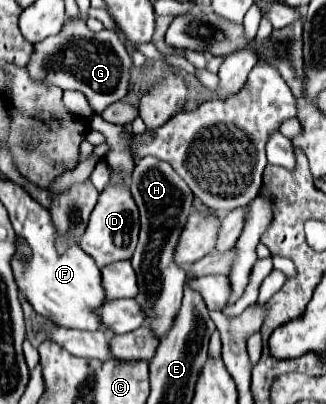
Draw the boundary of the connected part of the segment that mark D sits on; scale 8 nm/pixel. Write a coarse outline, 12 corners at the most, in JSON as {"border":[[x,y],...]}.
{"border":[[107,186],[79,242],[99,268],[129,260],[139,212]]}

